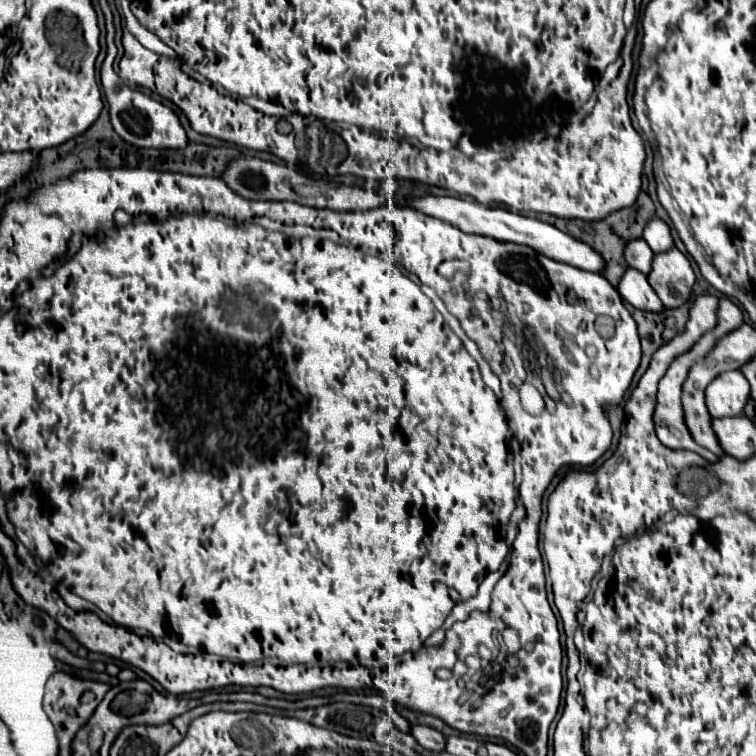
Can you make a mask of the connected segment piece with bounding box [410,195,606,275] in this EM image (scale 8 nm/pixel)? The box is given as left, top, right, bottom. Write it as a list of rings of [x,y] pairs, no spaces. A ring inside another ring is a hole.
[[[434,195],[414,197],[414,199],[410,199],[410,207],[418,209],[426,215],[432,215],[436,219],[444,219],[444,221],[448,221],[448,223],[452,223],[452,225],[456,225],[468,233],[492,235],[494,239],[510,241],[510,243],[524,243],[536,251],[540,251],[546,257],[552,257],[556,261],[574,265],[574,267],[590,271],[590,273],[604,275],[604,271],[606,271],[606,261],[596,249],[592,249],[590,245],[586,245],[586,243],[574,239],[572,235],[556,229],[554,225],[548,225],[544,221],[536,221],[534,217],[524,217],[524,215],[512,213],[512,211],[502,209],[502,207],[482,205],[482,203],[478,203],[474,199],[466,199],[466,197],[434,197]]]

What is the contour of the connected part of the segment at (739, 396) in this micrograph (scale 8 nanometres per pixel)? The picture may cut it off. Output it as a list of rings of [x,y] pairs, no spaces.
[[[726,371],[718,375],[706,391],[708,411],[714,419],[744,415],[744,407],[750,399],[750,383],[740,371]]]

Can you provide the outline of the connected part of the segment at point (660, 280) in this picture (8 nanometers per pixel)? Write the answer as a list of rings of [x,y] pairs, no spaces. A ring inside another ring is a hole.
[[[674,247],[672,251],[656,255],[648,281],[660,295],[664,307],[674,309],[686,305],[692,299],[696,273],[688,257]]]

